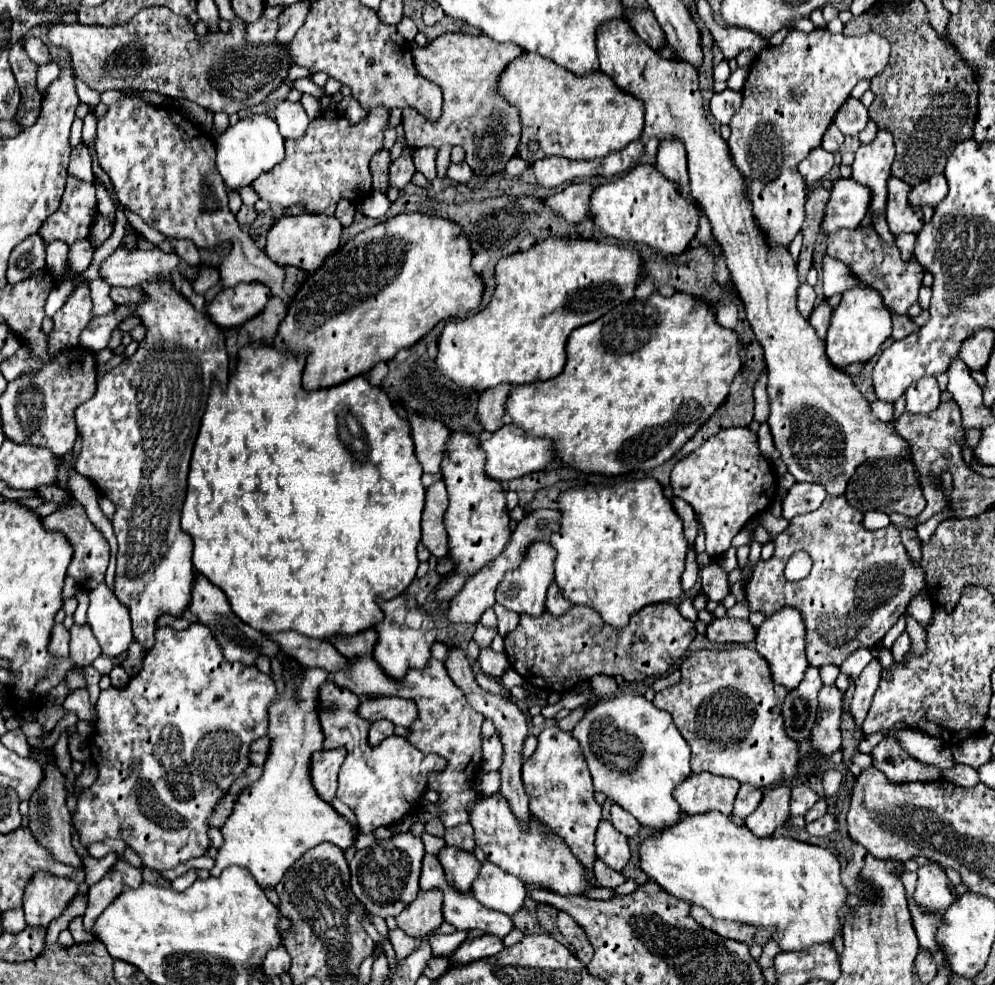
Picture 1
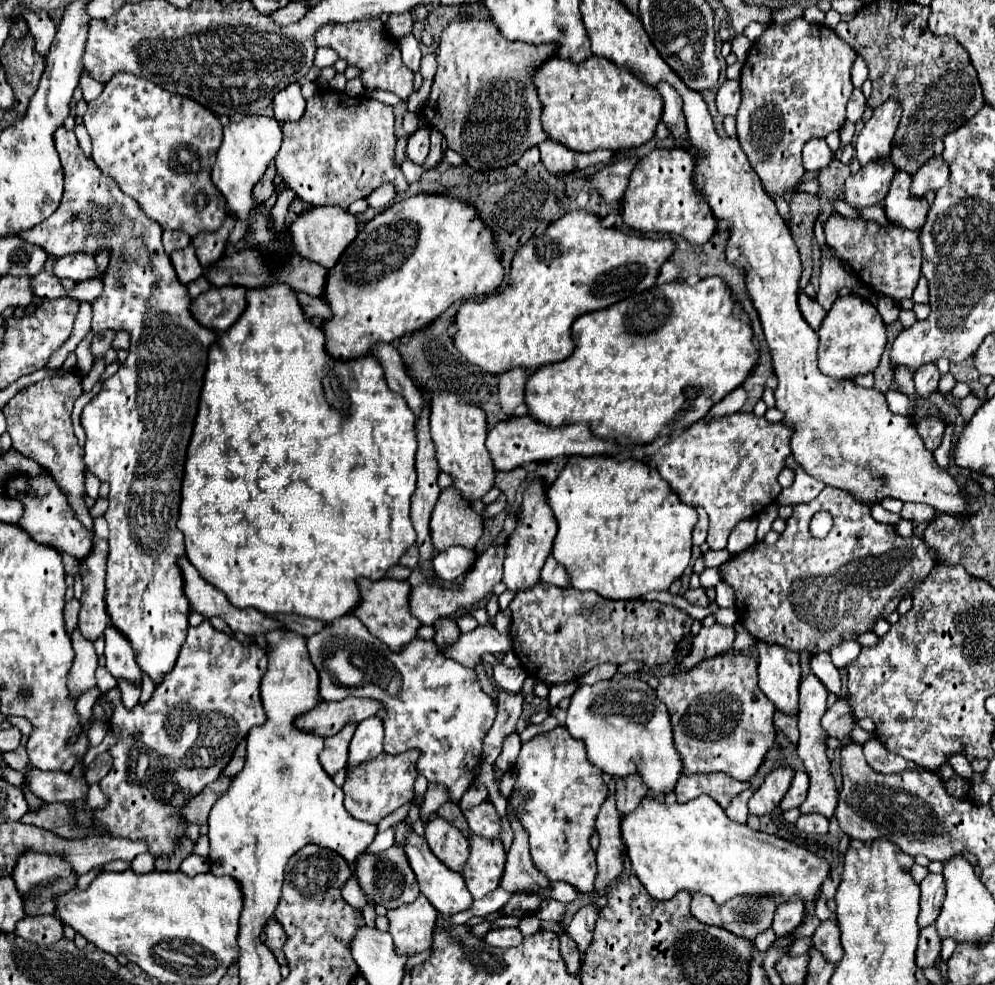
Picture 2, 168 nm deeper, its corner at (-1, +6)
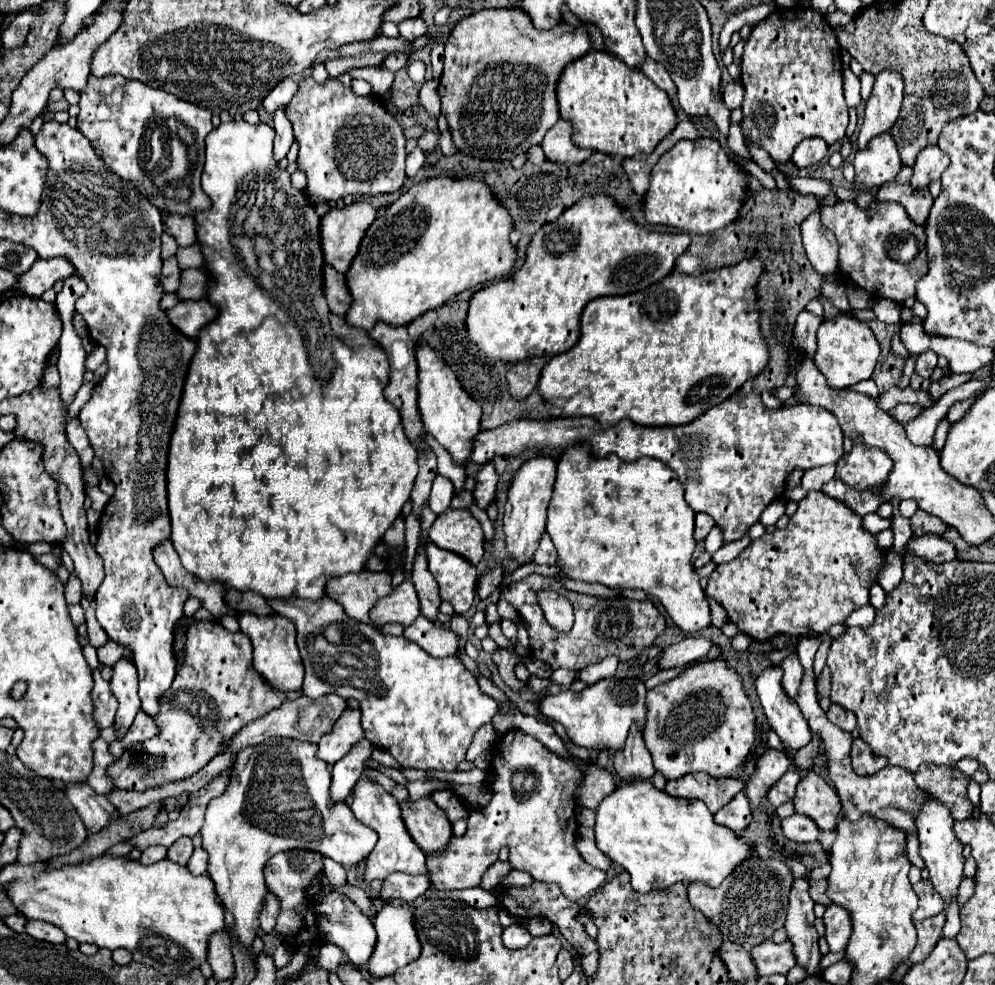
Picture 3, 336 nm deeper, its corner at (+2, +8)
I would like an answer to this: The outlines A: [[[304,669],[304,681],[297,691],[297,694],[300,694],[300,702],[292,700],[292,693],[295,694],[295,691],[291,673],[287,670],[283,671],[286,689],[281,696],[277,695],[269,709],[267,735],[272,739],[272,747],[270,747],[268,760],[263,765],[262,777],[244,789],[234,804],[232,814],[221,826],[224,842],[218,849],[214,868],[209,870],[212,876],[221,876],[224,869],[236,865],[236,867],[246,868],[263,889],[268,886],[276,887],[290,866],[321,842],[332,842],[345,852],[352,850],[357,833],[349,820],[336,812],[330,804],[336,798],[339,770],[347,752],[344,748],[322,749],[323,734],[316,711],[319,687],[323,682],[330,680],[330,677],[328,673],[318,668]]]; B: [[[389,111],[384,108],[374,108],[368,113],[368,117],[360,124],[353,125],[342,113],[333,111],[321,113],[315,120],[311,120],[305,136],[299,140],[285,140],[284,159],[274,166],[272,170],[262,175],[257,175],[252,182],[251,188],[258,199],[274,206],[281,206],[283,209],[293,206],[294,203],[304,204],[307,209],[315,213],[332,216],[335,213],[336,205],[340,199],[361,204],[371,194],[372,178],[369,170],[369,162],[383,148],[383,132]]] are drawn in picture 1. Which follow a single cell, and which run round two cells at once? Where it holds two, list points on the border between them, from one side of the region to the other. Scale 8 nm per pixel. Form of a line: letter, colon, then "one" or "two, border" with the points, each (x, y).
A: two, border (321, 749), (317, 750), (310, 757), (308, 773), (311, 786), (315, 792), (329, 803)
B: one

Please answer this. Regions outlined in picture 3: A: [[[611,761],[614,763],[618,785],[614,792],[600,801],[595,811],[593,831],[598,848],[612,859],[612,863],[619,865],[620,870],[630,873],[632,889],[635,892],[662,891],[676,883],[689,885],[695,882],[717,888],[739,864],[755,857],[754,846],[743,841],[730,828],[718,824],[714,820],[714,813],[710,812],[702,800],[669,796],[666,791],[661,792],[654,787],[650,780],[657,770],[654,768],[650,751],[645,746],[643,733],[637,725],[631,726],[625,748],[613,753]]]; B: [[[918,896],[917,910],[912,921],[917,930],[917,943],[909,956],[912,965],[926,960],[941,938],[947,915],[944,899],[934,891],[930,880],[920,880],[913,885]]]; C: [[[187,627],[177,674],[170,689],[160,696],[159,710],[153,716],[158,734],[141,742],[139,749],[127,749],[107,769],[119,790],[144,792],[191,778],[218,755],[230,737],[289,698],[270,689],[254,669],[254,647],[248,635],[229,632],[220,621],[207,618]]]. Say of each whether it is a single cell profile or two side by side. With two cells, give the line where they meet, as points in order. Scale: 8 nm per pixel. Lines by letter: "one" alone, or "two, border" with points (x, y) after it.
A: two, border (649, 781), (647, 779), (633, 779), (630, 782), (621, 781), (618, 783)
B: two, border (944, 911), (939, 911), (935, 915), (915, 922)
C: one

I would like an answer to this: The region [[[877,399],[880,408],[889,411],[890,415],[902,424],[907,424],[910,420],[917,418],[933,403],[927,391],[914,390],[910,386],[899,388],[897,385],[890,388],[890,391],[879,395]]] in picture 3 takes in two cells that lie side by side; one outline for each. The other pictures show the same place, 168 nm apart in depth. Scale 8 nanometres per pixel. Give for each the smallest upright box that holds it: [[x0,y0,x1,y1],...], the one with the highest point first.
[[877,385,933,411],[889,403,924,424]]

